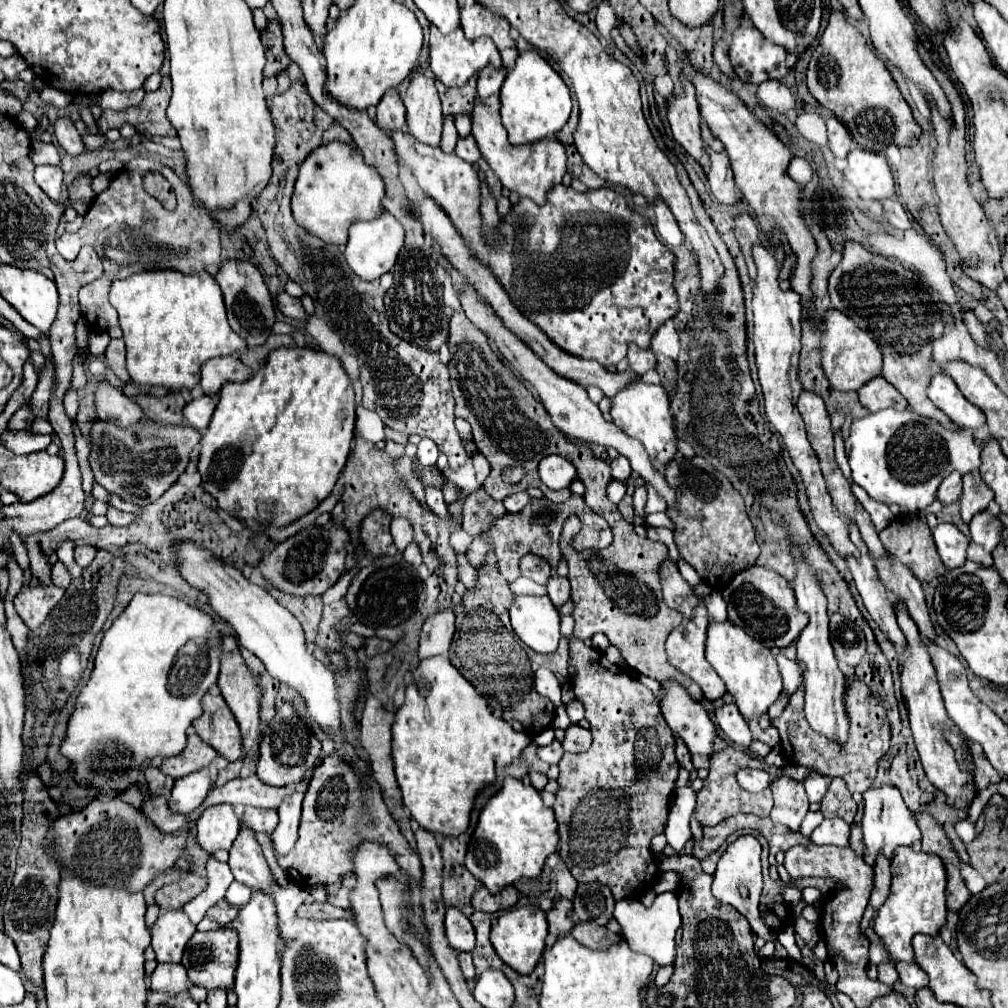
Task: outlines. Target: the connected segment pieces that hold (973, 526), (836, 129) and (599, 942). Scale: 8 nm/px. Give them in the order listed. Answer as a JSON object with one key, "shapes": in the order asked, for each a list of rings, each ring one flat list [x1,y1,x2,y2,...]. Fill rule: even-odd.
{"shapes":[[[988,509,978,513,970,521,970,537,972,537,972,541,982,545,986,553,992,553,998,547,1000,531,1002,531,1002,523]],[[836,117,828,119,826,125,828,125,828,143,830,143,832,153,836,157,846,157,850,153,850,147,852,147,852,139,850,139,846,127]],[[592,921,576,923,574,929,570,931,570,935,576,937,582,945,586,945,590,949,606,949,610,943,618,941,618,937,620,937,618,933,612,933,606,927,594,925]]]}

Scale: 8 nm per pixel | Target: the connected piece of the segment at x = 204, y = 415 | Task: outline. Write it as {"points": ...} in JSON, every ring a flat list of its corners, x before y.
{"points":[[306,345,306,347,282,347,282,349,274,349,268,355,266,365,260,367,258,371,254,371,254,375,248,381,242,381,242,383,224,383,224,387,220,389,220,401,218,401,218,405,216,405,216,401,210,395,202,395,198,399,192,399,184,407,184,417,198,431,204,431,210,425,208,431,206,431,206,435,200,441,202,443,202,451,200,451,198,471,202,475,202,487,216,499,218,507,224,509,228,515,244,519,252,531,266,531,268,527,284,527,284,525,296,521,298,517,310,513,314,507,318,507,318,503,322,499,326,499,332,493,332,489,334,489,334,485,336,485,336,481,338,481,338,477,340,477,340,473,344,469,344,463,348,459,350,445,352,445,352,439,354,439,354,411,356,411,356,395,354,395,352,379,346,373,346,369,342,367,342,361,336,355,330,355,330,353,322,351,322,349]]}

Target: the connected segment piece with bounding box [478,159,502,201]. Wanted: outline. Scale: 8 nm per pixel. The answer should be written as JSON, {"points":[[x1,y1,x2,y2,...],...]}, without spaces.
{"points":[[480,159,478,167,480,167,480,171,482,171,484,177,486,177,486,183,488,183,488,189,490,189,490,193,492,193,492,197,498,201,498,199,502,197,502,185,500,185,498,177,494,175,494,171,488,167,488,163,486,163,484,159]]}

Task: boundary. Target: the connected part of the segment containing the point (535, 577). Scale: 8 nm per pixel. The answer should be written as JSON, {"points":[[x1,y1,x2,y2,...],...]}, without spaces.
{"points":[[528,553,520,561,520,575,528,577,528,579,540,583,540,585,546,585,550,575,552,575,552,571,550,571,550,565,548,565,546,559]]}

